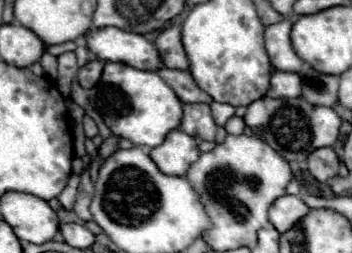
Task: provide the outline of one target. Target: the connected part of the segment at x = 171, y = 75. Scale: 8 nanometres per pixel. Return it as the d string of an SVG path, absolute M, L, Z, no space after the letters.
M162 67L158 71L158 75L172 87L172 91L178 95L178 99L182 103L212 103L212 97L208 97L208 93L204 93L192 79L192 75L188 71L178 71L178 69L168 69Z

